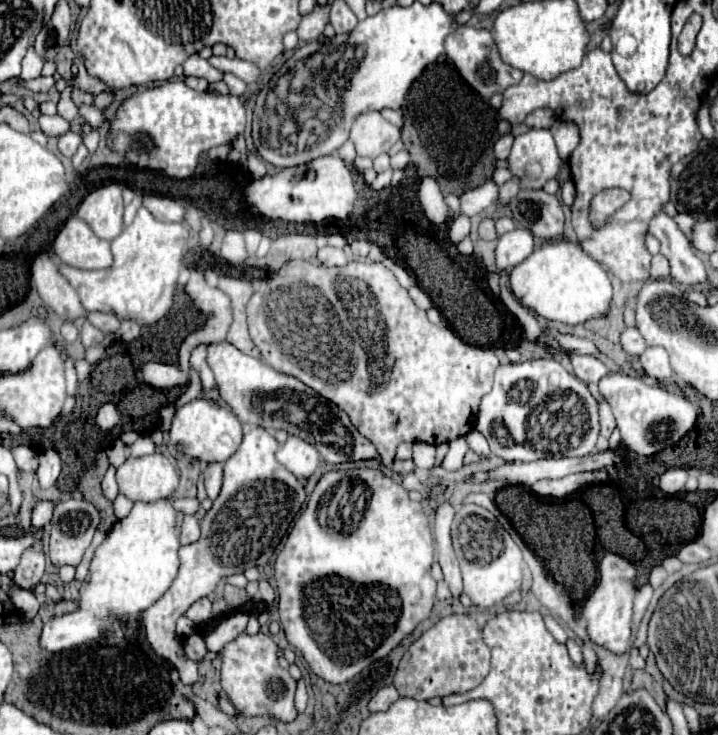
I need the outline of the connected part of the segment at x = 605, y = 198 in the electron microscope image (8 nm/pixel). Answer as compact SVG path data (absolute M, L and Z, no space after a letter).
M610 188L610 190L600 192L590 206L592 208L590 218L592 218L594 226L604 224L620 206L624 206L628 202L628 198L630 198L630 194L620 188Z

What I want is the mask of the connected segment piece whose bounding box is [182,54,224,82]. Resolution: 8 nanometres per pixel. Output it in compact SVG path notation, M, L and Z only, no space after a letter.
M194 54L194 56L190 56L184 64L182 64L182 68L184 68L184 76L198 76L198 78L206 78L208 82L218 82L218 80L222 80L222 72L218 72L214 66L210 66L208 64L208 60L204 60L204 58L200 58L198 54Z

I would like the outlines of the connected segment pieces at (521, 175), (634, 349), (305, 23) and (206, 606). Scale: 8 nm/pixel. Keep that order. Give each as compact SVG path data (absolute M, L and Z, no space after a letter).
M536 128L516 136L506 162L512 178L518 178L520 190L542 190L548 180L556 178L562 164L550 130Z
M626 328L622 332L620 346L626 354L636 354L636 356L640 356L646 350L646 342L644 342L644 338L640 336L640 332L636 328Z
M316 6L310 14L306 14L298 26L298 36L302 42L312 42L322 36L324 26L328 22L330 6Z
M200 598L198 602L194 602L188 610L186 610L186 616L194 622L194 624L204 624L210 620L210 610L212 610L212 604L208 598Z

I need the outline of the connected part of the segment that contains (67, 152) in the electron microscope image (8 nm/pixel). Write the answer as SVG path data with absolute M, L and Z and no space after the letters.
M66 132L64 136L60 136L58 150L60 150L64 156L70 158L70 156L76 152L76 148L78 148L80 142L82 142L82 138L80 138L78 134L74 134L74 132Z

